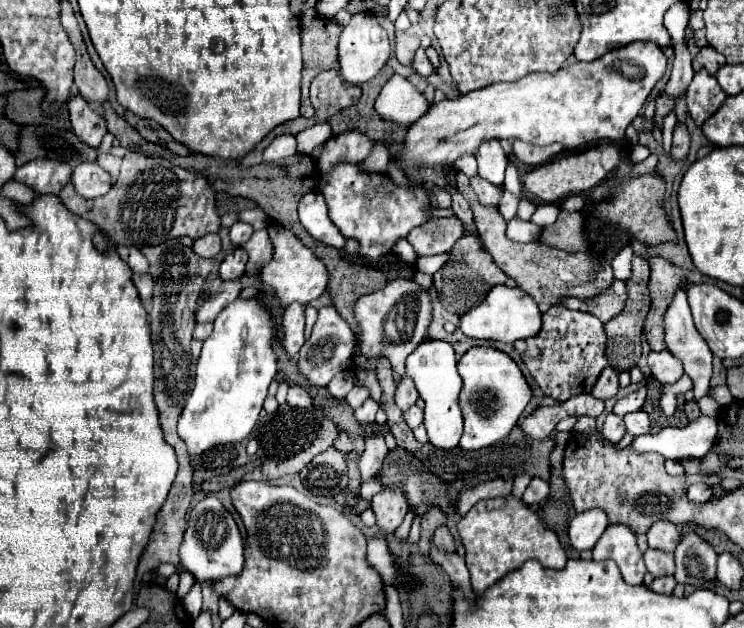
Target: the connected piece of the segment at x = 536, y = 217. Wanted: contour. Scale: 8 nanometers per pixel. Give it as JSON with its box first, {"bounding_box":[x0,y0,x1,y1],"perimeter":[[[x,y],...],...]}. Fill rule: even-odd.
{"bounding_box":[530,204,560,226],"perimeter":[[[540,204],[540,206],[536,208],[536,212],[532,214],[530,222],[538,224],[538,226],[548,226],[548,224],[556,222],[558,214],[560,214],[560,208],[558,208],[556,204]]]}

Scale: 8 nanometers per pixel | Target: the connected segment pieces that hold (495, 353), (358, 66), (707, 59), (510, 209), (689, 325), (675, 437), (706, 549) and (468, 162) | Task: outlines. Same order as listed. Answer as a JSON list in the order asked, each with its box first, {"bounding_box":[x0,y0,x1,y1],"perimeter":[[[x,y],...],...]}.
[{"bounding_box":[458,346,532,450],"perimeter":[[[476,346],[458,360],[458,372],[464,378],[464,390],[460,394],[464,434],[460,438],[460,448],[480,450],[504,440],[518,424],[520,414],[528,406],[528,398],[532,398],[532,390],[516,362],[492,346]]]},{"bounding_box":[338,14,389,84],"perimeter":[[[354,14],[338,40],[338,60],[340,60],[342,78],[350,84],[364,84],[380,72],[388,58],[389,38],[387,33],[378,26],[376,16]]]},{"bounding_box":[694,46,726,74],"perimeter":[[[706,46],[706,48],[702,48],[698,54],[696,54],[696,58],[694,58],[694,70],[698,72],[698,70],[706,70],[708,74],[716,74],[716,70],[720,70],[720,66],[724,66],[726,64],[726,60],[724,60],[724,56],[720,56],[714,48],[710,48],[710,46]]]},{"bounding_box":[500,192,518,220],"perimeter":[[[504,192],[502,202],[500,202],[500,212],[506,220],[512,220],[516,216],[516,208],[518,208],[518,198],[514,198],[510,192]]]},{"bounding_box":[664,286,712,398],"perimeter":[[[680,286],[674,292],[672,302],[668,304],[668,310],[664,312],[664,342],[666,342],[666,350],[678,358],[684,366],[684,374],[688,374],[694,382],[694,394],[700,394],[700,398],[708,392],[710,388],[710,376],[712,376],[712,352],[706,344],[706,340],[698,334],[698,330],[694,328],[692,316],[690,316],[690,308],[686,302],[686,290]]]},{"bounding_box":[628,416,718,458],"perimeter":[[[700,416],[684,428],[664,426],[656,434],[636,436],[628,446],[632,452],[658,452],[664,458],[702,458],[714,444],[718,432],[716,416]]]},{"bounding_box":[674,532,716,586],"perimeter":[[[686,532],[674,550],[676,572],[674,578],[680,584],[698,586],[716,578],[716,550],[702,540],[696,532]]]},{"bounding_box":[454,154,478,179],"perimeter":[[[464,154],[462,158],[459,158],[454,163],[454,168],[460,172],[463,172],[469,179],[478,175],[477,162],[473,154]]]}]

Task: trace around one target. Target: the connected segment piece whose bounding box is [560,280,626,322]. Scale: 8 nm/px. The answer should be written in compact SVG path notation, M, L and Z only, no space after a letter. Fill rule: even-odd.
M614 280L612 286L604 292L598 294L596 298L562 298L560 304L572 310L582 310L582 312L590 312L594 316L598 316L602 322L608 322L610 318L614 318L616 314L620 314L622 306L626 300L626 288L622 280Z

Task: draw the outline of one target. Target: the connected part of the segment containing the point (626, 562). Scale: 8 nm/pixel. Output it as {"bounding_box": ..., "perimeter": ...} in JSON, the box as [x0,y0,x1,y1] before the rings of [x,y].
{"bounding_box":[592,524,646,584],"perimeter":[[[624,524],[608,526],[602,538],[596,542],[592,556],[594,560],[606,560],[606,558],[614,560],[620,568],[622,578],[628,584],[644,582],[644,574],[646,574],[644,558],[636,546],[636,536],[632,534],[632,530],[628,530],[628,526]]]}

